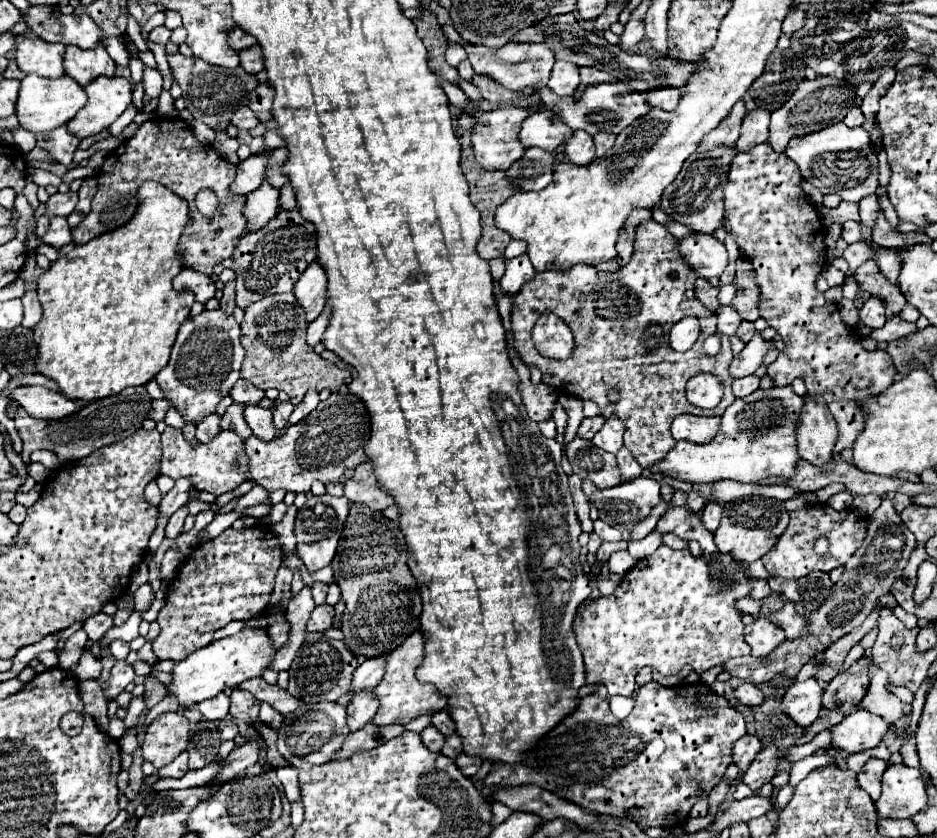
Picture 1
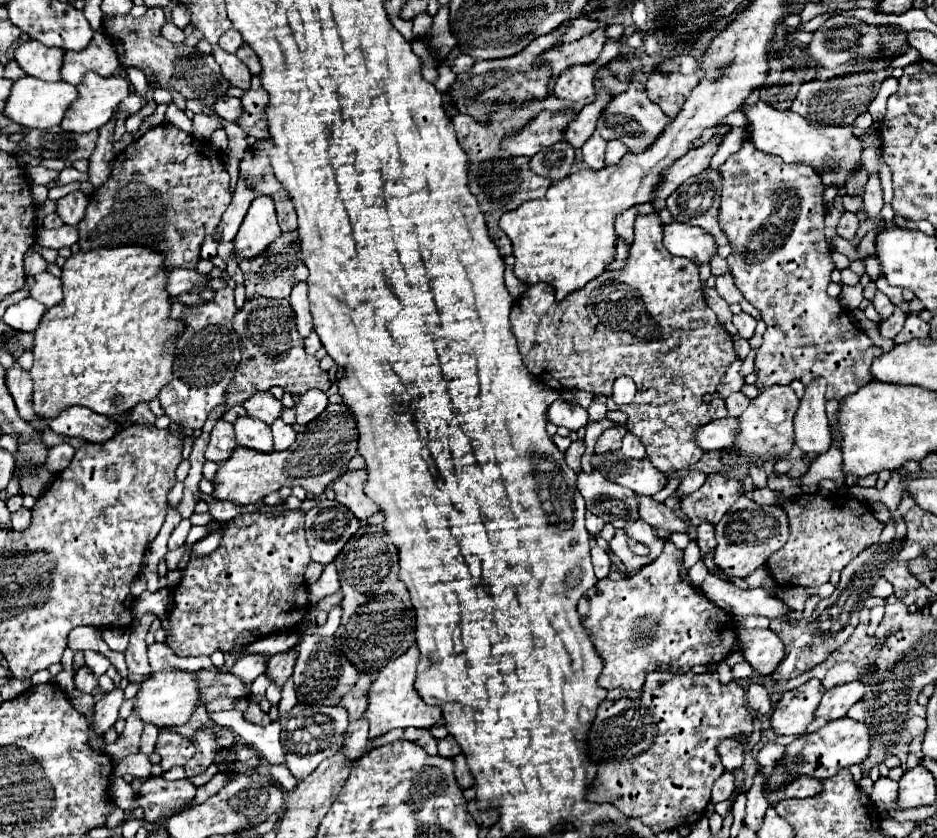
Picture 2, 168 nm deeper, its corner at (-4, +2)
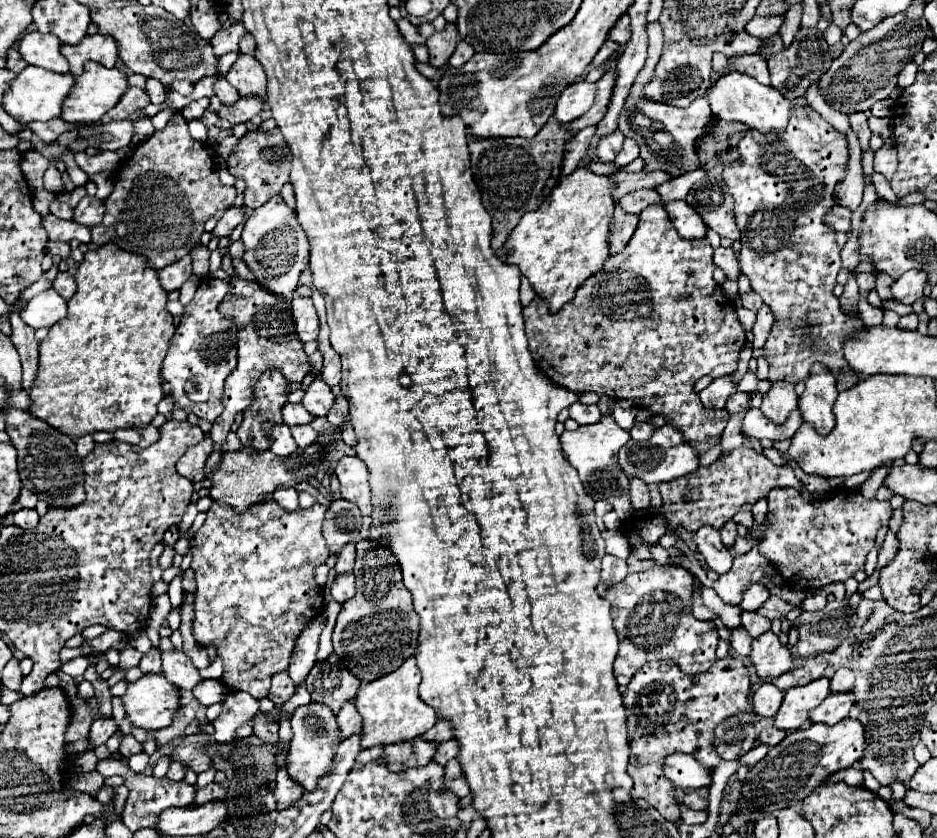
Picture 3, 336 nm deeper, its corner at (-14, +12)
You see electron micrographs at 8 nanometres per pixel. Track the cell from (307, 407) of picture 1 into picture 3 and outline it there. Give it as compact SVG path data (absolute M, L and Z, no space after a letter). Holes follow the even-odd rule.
M316 378L308 388L306 388L306 396L302 400L302 406L314 414L314 416L326 416L328 410L334 404L334 394L330 392L330 386L326 382L322 382L320 378Z

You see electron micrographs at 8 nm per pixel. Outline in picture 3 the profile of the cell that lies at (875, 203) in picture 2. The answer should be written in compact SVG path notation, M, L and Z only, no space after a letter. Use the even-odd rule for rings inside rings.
M884 144L874 156L874 170L878 170L880 174L884 174L890 180L896 172L896 166L898 166L898 154L896 154L894 146Z

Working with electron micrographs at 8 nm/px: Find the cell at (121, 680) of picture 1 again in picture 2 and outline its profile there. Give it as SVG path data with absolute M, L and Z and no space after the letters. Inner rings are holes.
M114 688L112 692L104 694L94 708L94 730L96 734L104 734L110 726L114 726L118 718L118 710L124 702L124 690Z

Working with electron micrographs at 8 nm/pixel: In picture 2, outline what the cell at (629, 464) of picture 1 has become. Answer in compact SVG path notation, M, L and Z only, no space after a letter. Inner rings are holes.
M630 432L622 440L622 454L628 456L628 458L636 458L636 460L646 458L646 452L644 452L642 442L634 434L630 434Z

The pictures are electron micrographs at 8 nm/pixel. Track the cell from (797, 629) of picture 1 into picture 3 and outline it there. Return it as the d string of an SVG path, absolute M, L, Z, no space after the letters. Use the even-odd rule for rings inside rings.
M702 526L694 534L694 542L698 546L698 552L704 556L706 564L714 572L726 574L730 570L730 566L732 566L732 552L722 546L718 530L714 530L712 526Z

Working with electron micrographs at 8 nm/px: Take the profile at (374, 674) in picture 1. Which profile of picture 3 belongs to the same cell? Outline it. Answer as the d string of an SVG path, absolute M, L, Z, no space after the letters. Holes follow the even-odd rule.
M346 702L342 710L338 712L338 728L342 734L342 740L350 738L350 734L358 734L362 730L362 718L356 712L356 706L352 702Z

